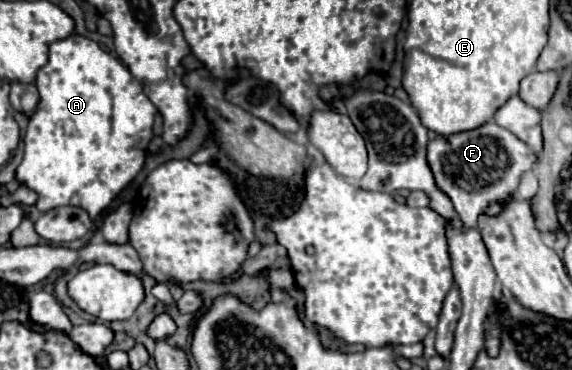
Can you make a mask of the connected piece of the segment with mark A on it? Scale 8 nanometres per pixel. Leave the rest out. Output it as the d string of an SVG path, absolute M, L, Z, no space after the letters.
M71 35L49 47L49 61L39 71L35 85L41 101L35 115L29 119L23 139L25 153L21 165L17 167L17 179L37 191L39 201L35 207L39 211L75 205L85 209L91 217L97 217L141 171L147 145L153 137L151 127L157 109L129 69L83 35Z

